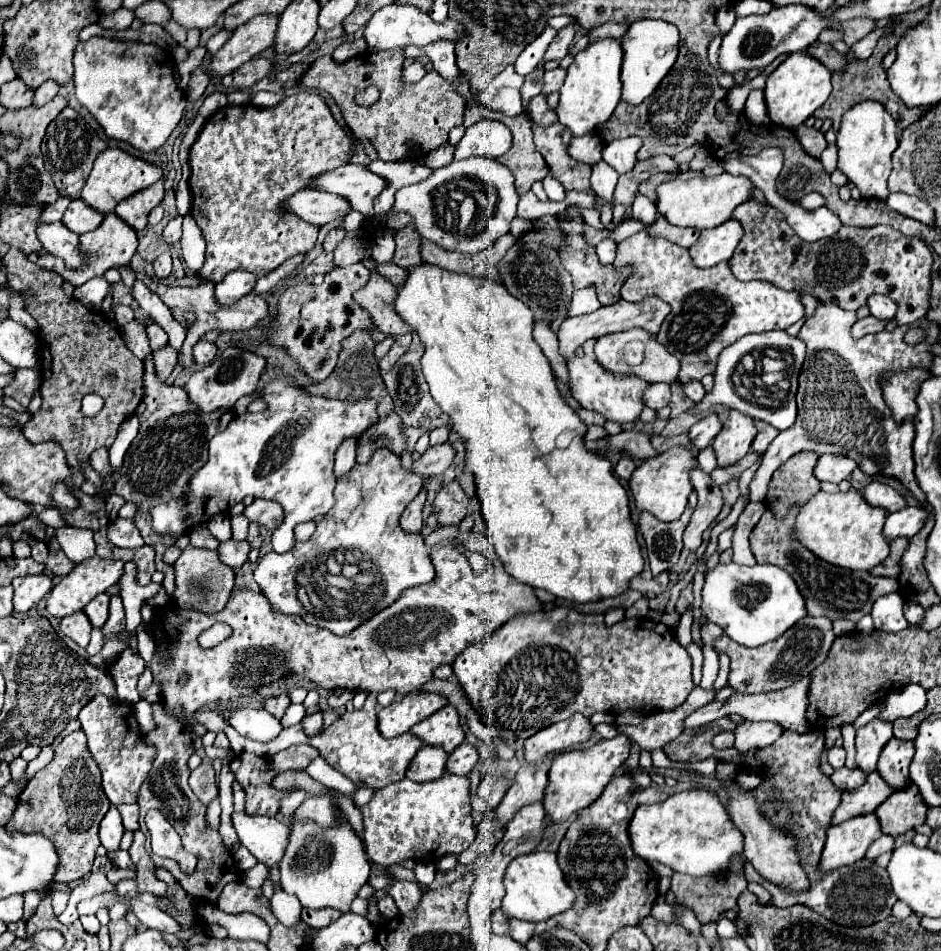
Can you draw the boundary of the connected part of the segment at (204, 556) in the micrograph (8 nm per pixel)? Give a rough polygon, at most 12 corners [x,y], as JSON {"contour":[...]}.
{"contour":[[187,545],[175,561],[179,607],[225,607],[235,571],[219,551]]}

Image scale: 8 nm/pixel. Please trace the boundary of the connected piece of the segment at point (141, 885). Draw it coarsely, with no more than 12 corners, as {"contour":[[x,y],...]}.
{"contour":[[135,831],[129,849],[139,891],[163,895],[167,885],[155,877],[155,865]]}

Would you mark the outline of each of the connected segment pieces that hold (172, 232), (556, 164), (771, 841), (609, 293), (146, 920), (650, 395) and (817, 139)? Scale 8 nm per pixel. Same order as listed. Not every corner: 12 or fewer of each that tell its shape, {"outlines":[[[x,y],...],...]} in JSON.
{"outlines":[[[181,215],[163,229],[163,241],[175,245],[181,239]],[[532,122],[535,147],[565,191],[589,191],[591,169],[561,123]],[[727,783],[743,855],[769,881],[807,889],[795,839],[761,817],[751,791]],[[583,219],[567,231],[561,263],[577,289],[597,287],[601,305],[619,301],[619,283],[627,271],[601,265],[595,247],[583,239]],[[133,901],[143,927],[181,935],[181,925],[157,907]],[[653,383],[645,391],[647,407],[669,405],[671,385]],[[799,125],[795,135],[815,157],[827,147],[825,135],[815,127]]]}

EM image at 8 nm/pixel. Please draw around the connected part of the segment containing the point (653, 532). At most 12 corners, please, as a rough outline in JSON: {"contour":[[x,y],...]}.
{"contour":[[697,493],[669,523],[639,513],[649,567],[655,577],[679,561],[681,537]]}

